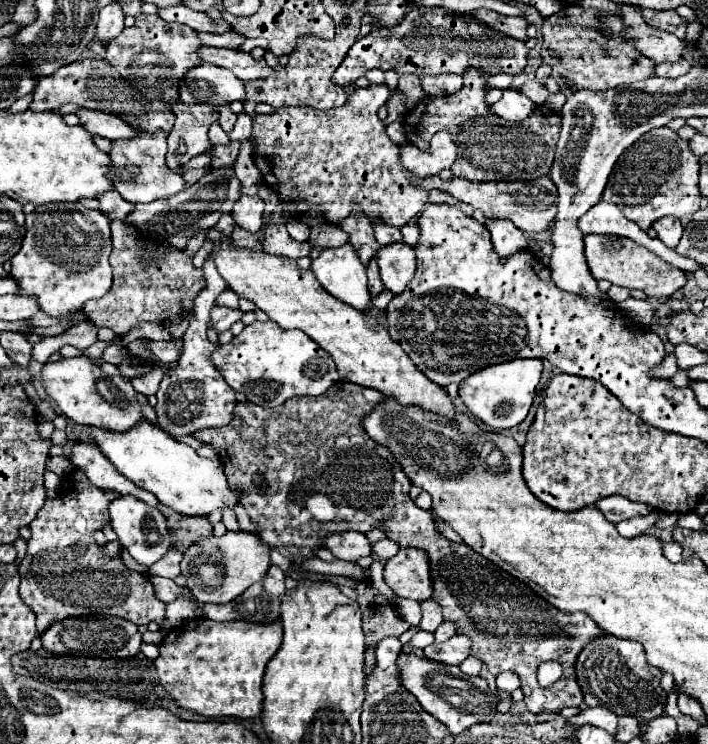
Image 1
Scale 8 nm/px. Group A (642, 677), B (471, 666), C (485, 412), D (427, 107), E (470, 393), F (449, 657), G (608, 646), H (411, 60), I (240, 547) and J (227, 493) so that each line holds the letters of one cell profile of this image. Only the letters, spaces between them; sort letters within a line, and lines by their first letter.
A G
B
C E
D
F
H
I
J

